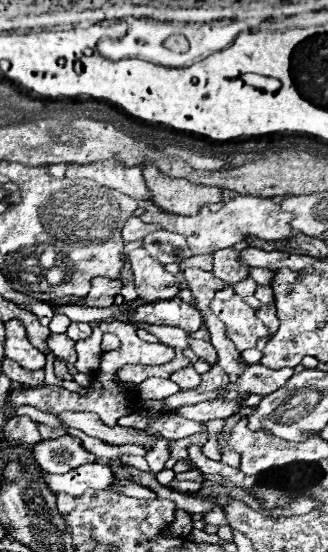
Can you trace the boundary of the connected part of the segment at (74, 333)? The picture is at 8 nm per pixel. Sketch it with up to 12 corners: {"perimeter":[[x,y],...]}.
{"perimeter":[[71,323],[66,334],[75,342],[88,338],[88,323]]}

